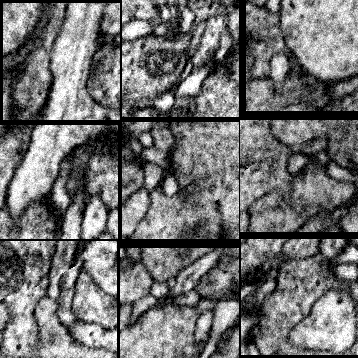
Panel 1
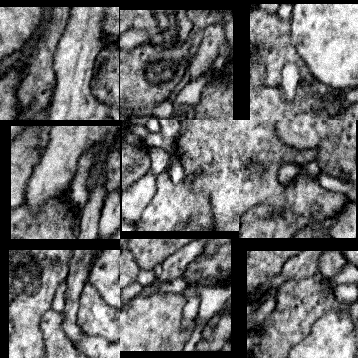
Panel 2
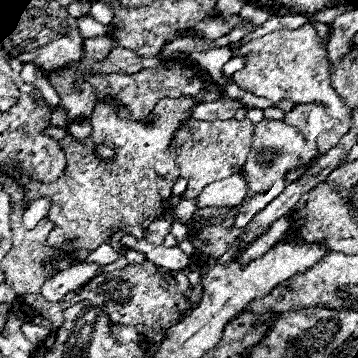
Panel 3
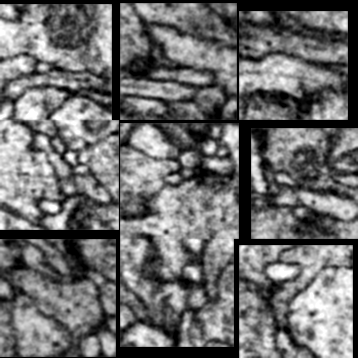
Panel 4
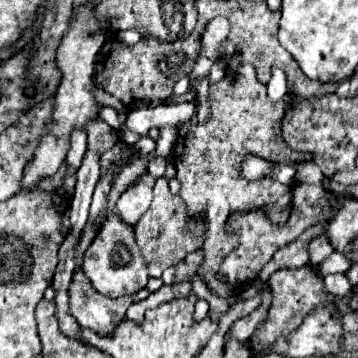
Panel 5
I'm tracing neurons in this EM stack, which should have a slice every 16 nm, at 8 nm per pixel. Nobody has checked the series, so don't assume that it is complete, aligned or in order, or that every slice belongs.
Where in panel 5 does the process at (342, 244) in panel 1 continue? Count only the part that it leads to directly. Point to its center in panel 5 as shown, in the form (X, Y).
(320, 250)

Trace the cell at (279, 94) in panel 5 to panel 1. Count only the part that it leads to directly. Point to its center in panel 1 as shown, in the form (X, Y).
(280, 65)

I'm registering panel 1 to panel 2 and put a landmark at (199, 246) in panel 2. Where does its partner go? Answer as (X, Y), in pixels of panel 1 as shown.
(213, 259)

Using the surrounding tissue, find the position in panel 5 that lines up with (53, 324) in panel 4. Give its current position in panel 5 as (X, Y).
(310, 317)

